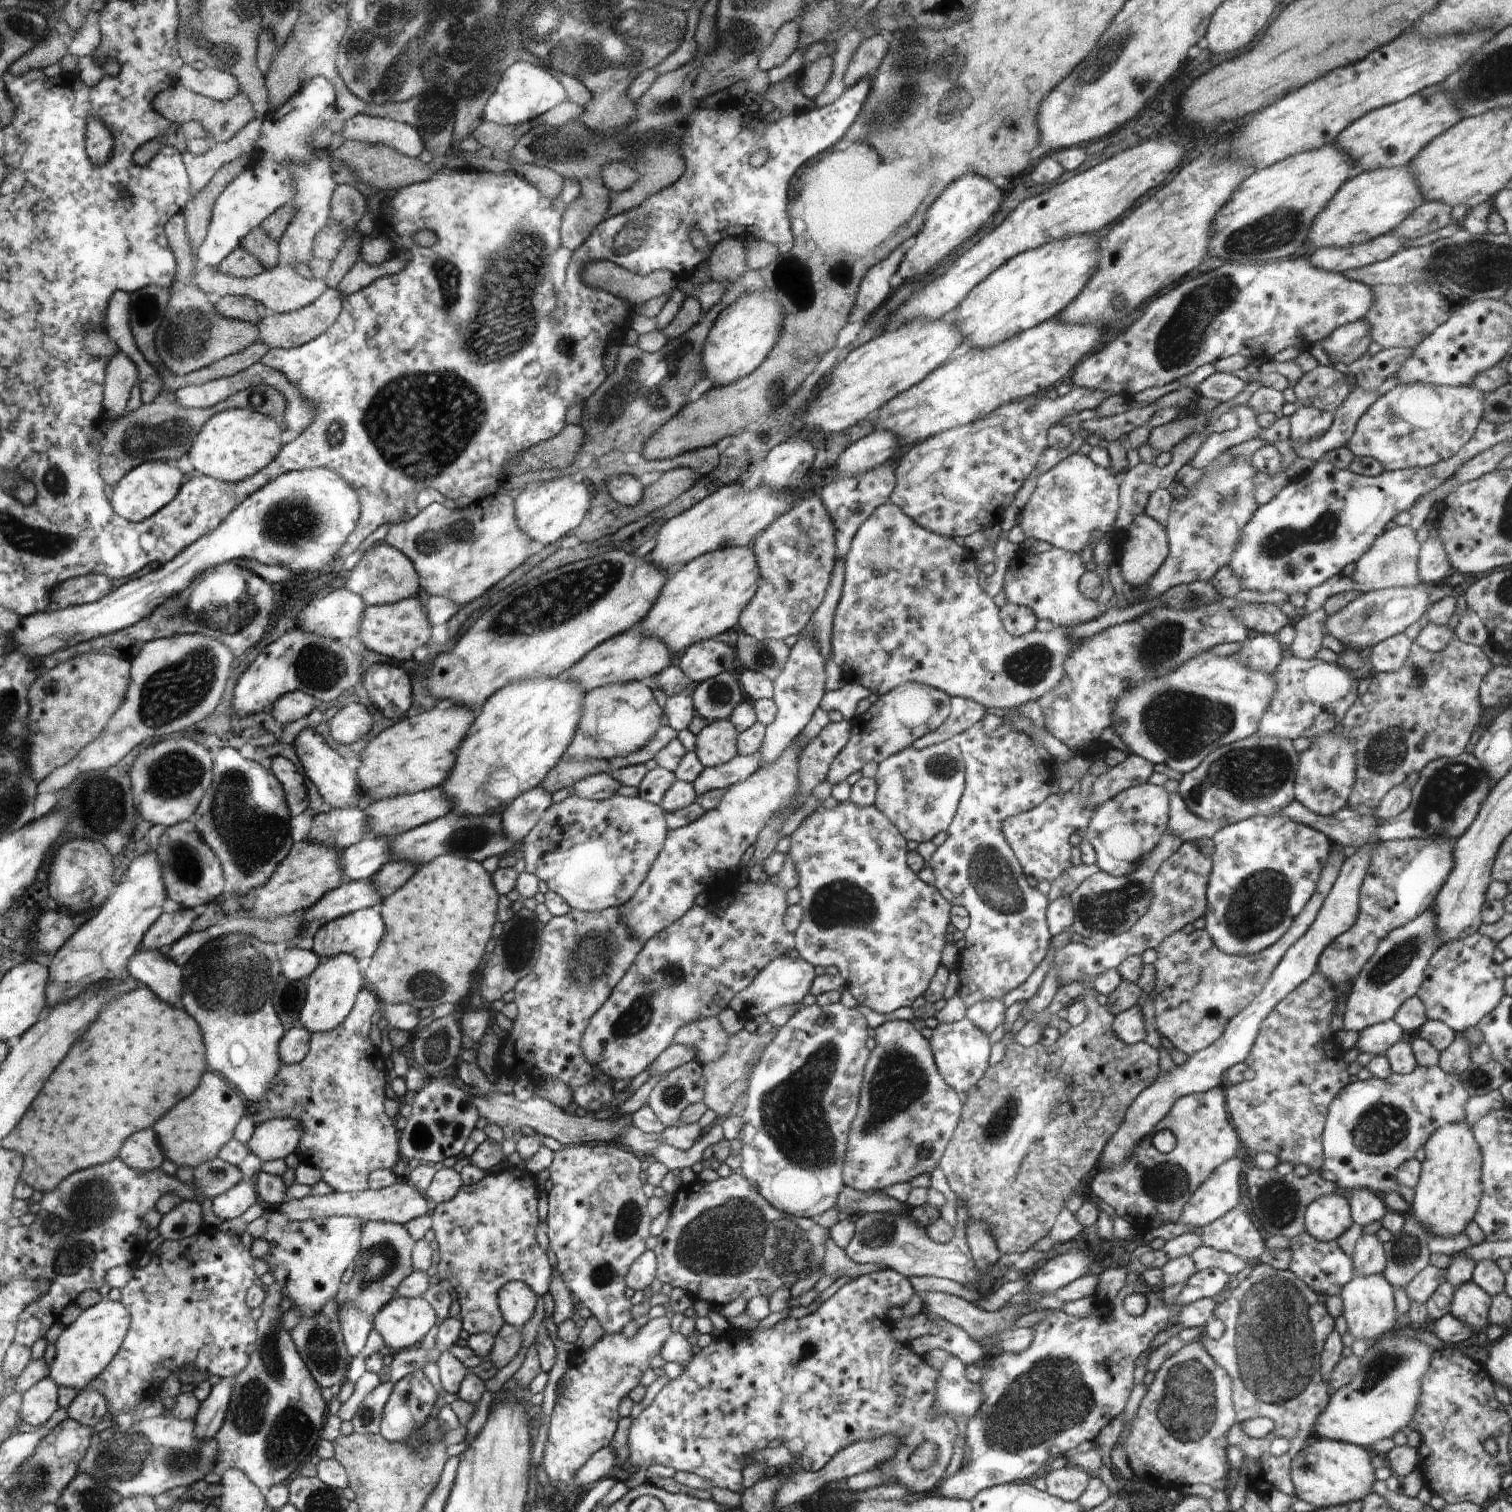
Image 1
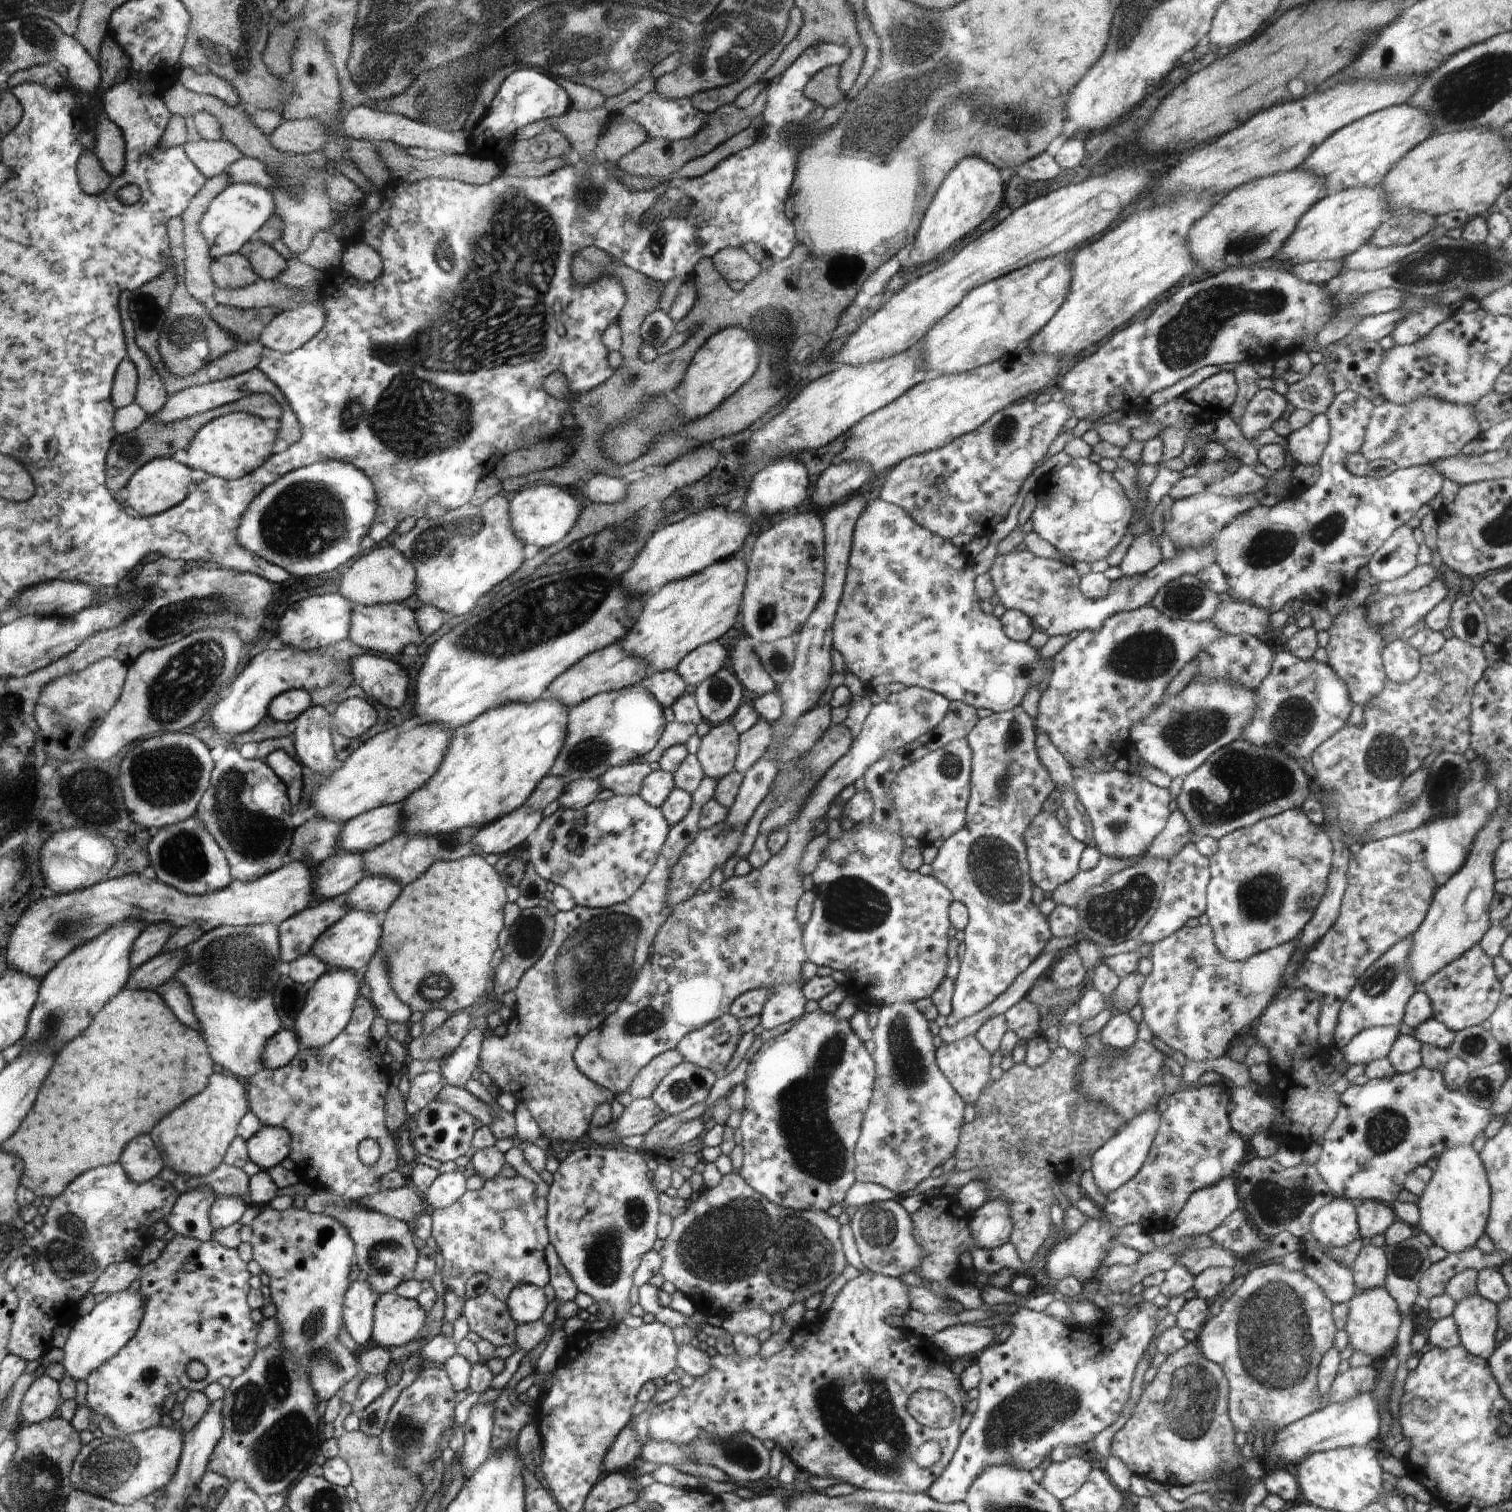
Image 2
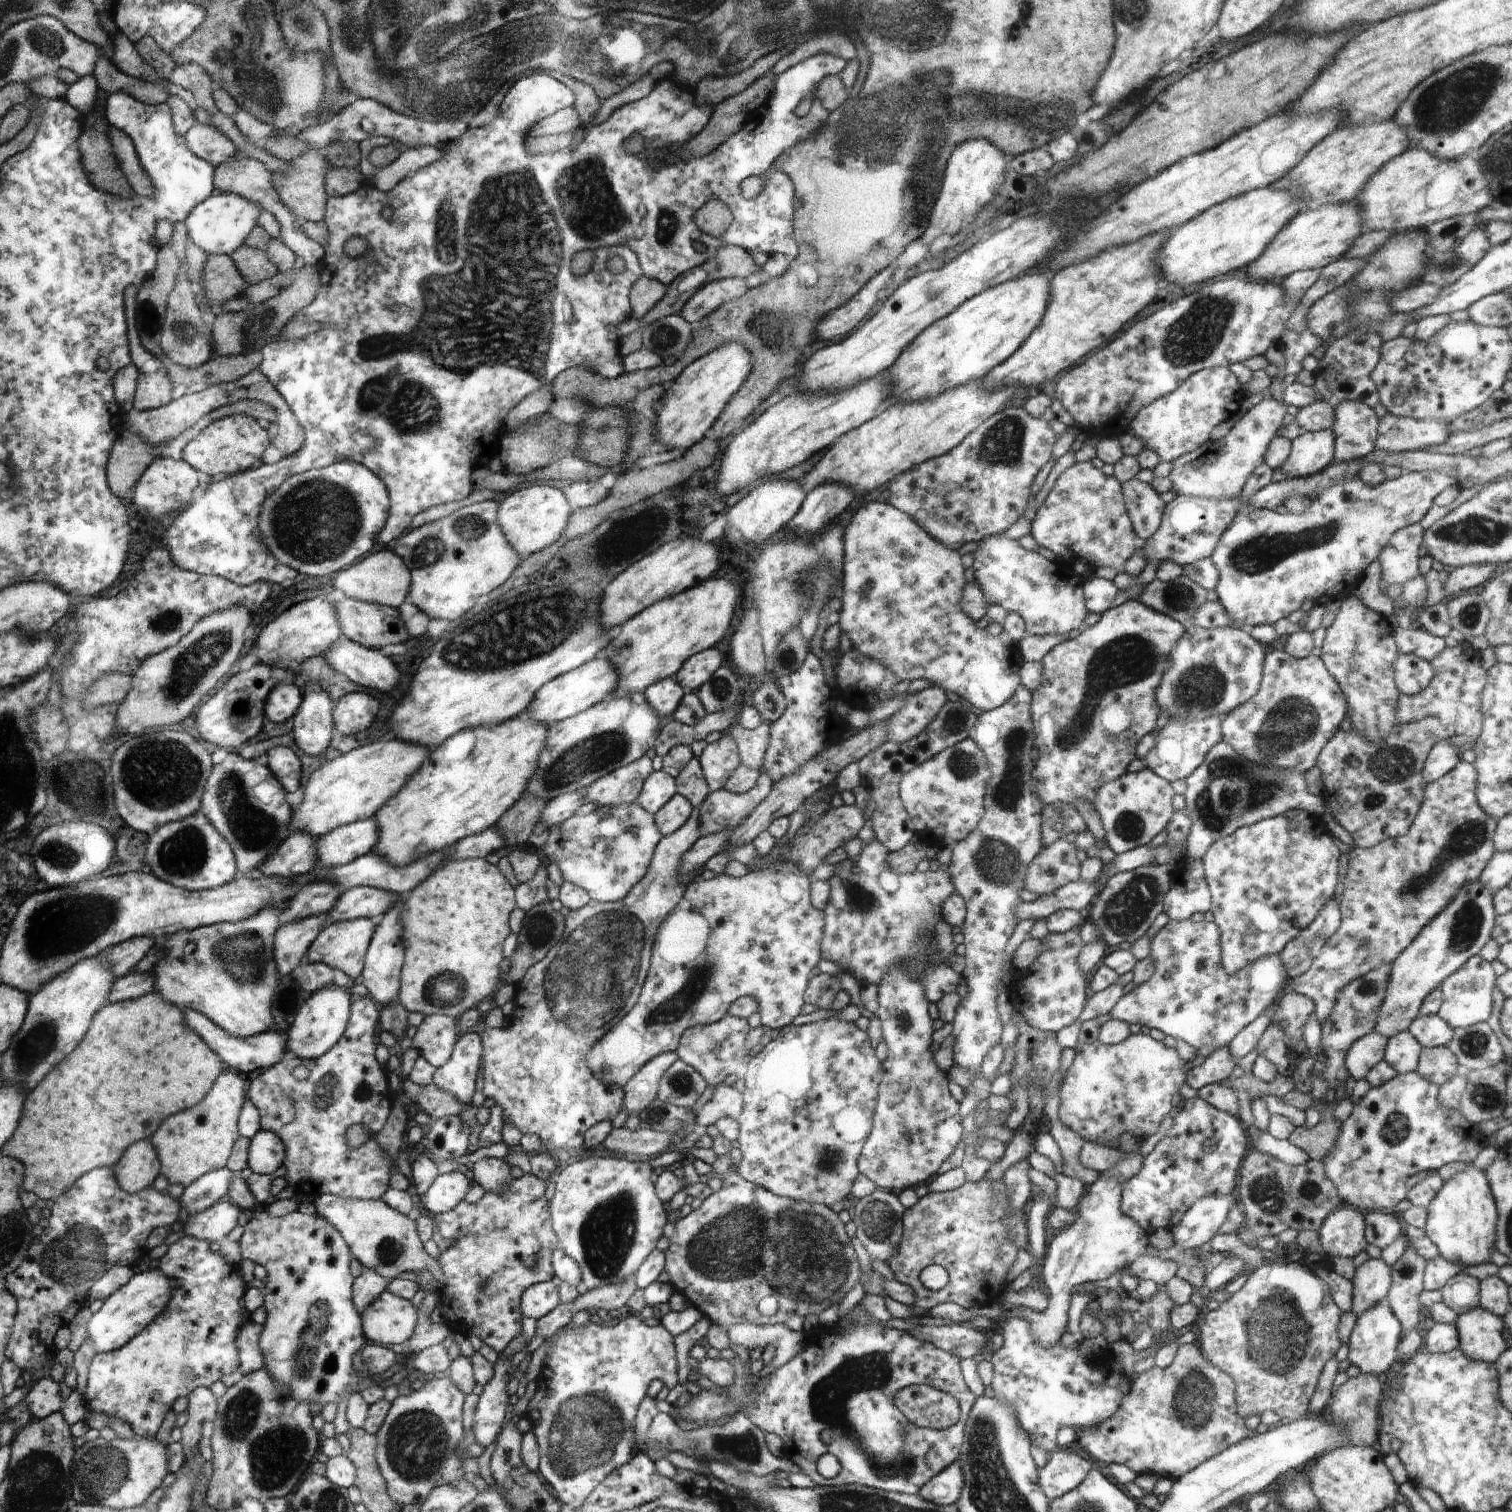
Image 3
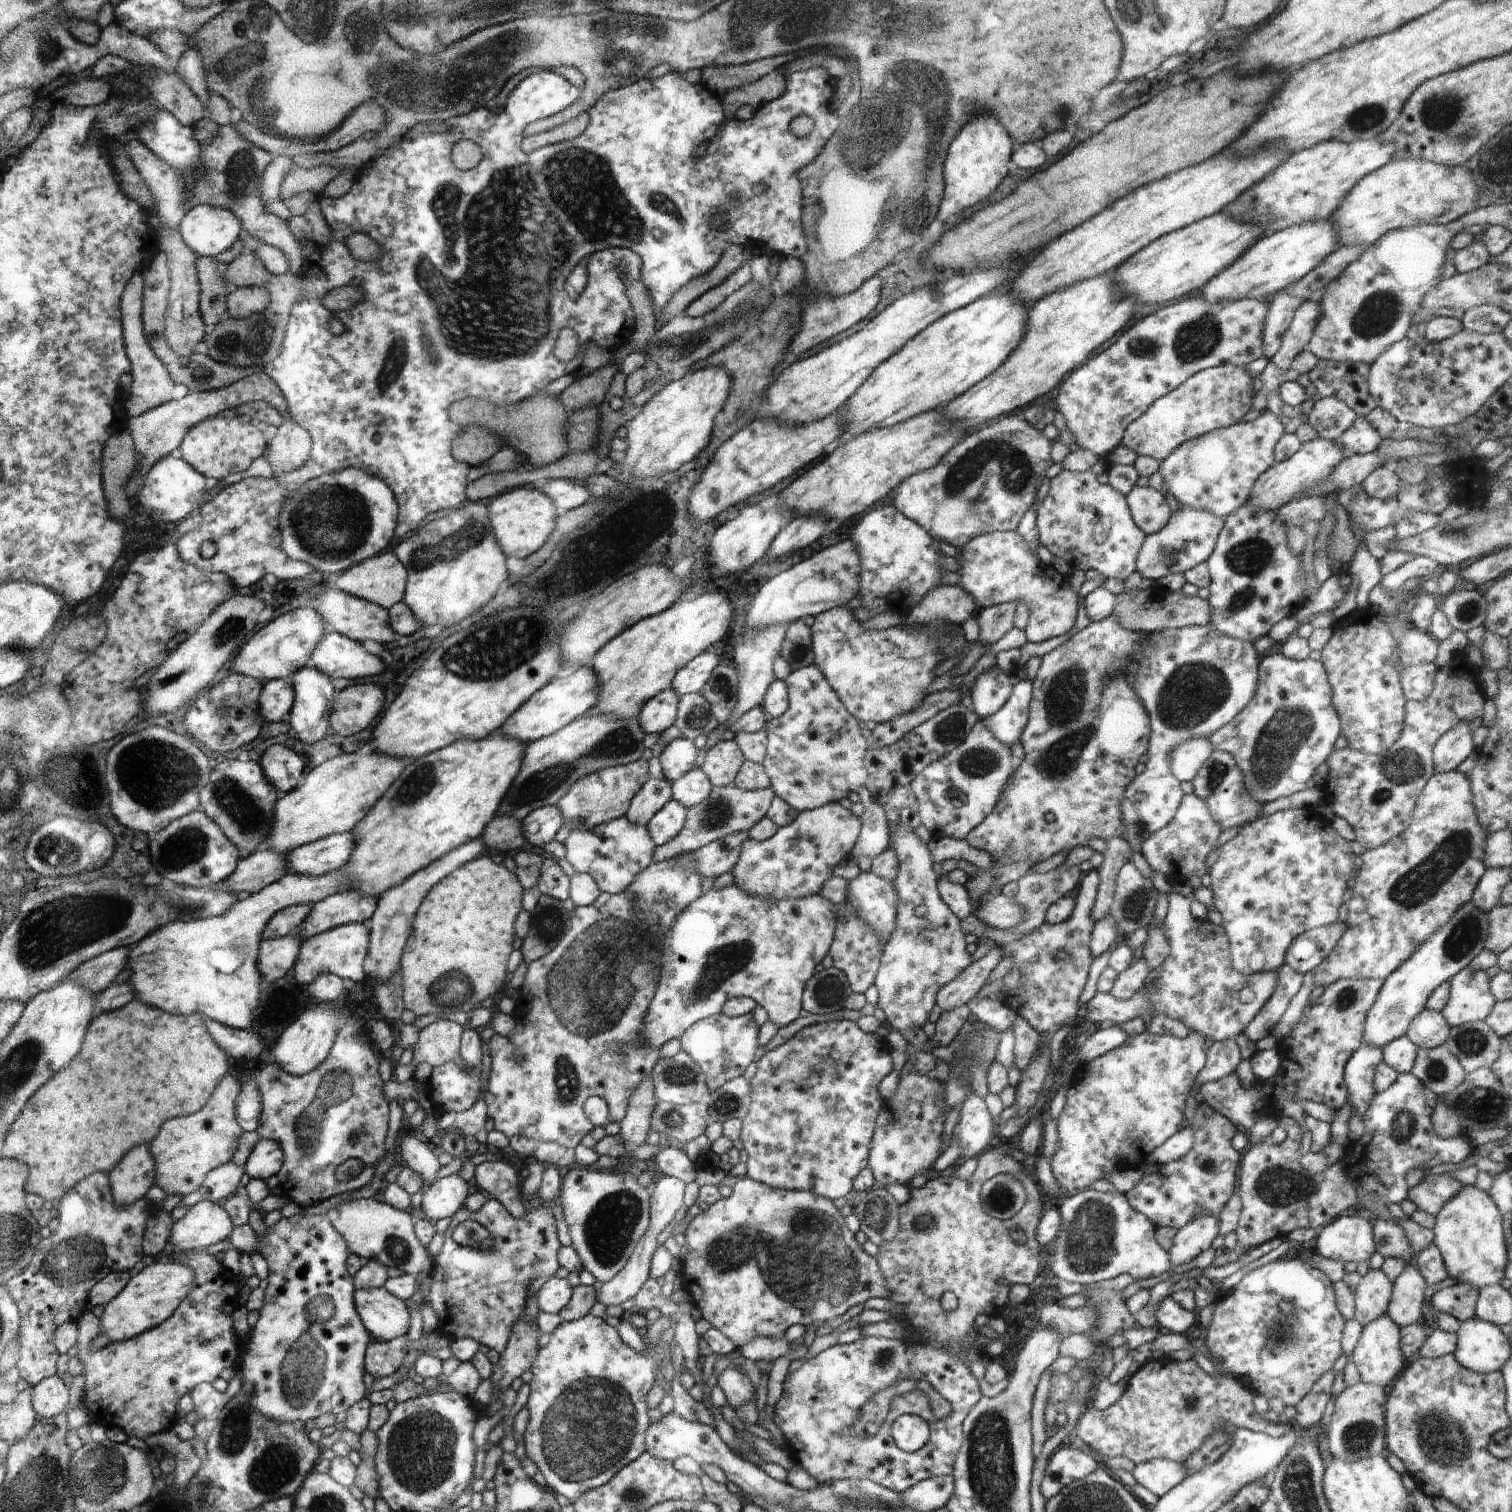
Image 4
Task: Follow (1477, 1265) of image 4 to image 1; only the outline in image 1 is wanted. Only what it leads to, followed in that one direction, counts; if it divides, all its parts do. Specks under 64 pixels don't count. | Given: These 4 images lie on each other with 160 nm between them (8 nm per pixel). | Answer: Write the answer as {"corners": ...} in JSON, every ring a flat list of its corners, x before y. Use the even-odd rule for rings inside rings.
{"corners":[[1466,1122,1440,1127,1423,1146,1425,1160,1421,1163,1420,1178,1413,1189,1411,1213,1436,1237,1457,1237,1472,1222,1482,1198,1481,1150,1473,1130]]}

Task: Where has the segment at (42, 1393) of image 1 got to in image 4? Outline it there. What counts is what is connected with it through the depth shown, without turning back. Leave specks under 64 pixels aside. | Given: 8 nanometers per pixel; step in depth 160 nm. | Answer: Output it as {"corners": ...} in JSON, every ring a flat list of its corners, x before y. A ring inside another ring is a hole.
{"corners":[[58,1375,41,1380,30,1390,30,1395,38,1418,52,1418,64,1413,69,1405,69,1388]]}

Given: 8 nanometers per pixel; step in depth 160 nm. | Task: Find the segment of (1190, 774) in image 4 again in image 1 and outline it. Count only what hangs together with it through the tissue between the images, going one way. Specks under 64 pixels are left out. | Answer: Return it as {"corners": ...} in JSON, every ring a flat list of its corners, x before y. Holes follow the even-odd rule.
{"corners":[[1201,652,1167,677,1144,681,1128,689,1117,702,1112,726,1116,734,1134,755,1153,765,1160,764,1173,776,1180,777,1194,770,1213,750,1257,732,1260,719,1270,704,1275,689,1273,674,1253,671,1232,656,1218,656,1214,652]]}

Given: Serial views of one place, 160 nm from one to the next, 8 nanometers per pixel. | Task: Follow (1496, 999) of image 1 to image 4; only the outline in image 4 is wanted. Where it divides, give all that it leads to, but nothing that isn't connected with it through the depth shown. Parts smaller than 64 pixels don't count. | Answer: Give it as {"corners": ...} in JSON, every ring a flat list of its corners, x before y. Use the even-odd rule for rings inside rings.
{"corners":[[1472,965,1464,967,1449,980,1449,999,1441,1013,1451,1027,1485,1020,1496,1004,1489,982,1486,971]]}

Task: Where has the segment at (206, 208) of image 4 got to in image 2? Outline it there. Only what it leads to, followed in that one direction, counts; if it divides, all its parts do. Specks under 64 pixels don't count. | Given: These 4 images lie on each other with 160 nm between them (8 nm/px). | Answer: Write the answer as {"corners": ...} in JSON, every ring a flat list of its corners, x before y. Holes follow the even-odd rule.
{"corners":[[232,183,225,189,226,194,220,194,222,198,213,198,214,202,209,202,209,208,202,215,200,222,201,233,209,245,212,259,238,253,251,238,256,237,256,233,276,210,274,197,265,187,250,183]]}

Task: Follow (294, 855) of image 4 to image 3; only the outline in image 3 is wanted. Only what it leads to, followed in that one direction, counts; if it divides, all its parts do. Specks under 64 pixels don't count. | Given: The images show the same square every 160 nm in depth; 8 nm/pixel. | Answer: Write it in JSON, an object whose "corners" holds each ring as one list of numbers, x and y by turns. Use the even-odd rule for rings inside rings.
{"corners":[[374,817,341,826,318,838,315,853,318,865,337,867,356,861,372,852,378,840,378,825]]}

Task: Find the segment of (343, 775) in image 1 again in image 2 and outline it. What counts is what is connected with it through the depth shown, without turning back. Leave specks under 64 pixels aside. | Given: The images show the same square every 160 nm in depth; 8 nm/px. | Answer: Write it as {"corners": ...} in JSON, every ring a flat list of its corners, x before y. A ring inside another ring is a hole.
{"corners":[[312,705,295,721,293,741,297,760,318,773,321,781,328,778,340,762,334,758,332,737,330,737,330,714,324,707]]}

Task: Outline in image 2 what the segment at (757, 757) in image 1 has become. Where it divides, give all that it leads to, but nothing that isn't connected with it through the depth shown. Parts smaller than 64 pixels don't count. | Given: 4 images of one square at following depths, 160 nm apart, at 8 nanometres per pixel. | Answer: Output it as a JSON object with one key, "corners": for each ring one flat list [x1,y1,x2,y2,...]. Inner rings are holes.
{"corners":[[705,777,702,785,692,794,692,808,689,814,670,828,668,840,665,841,656,864,630,900,604,908,577,904,572,910,558,911,554,916,555,930,548,950,537,964,521,977,520,984,513,990,516,993,516,1006,514,1014,506,1024,506,1034,497,1036,483,1031,480,1072,488,1074,494,1088,498,1089,500,1094,511,1094,517,1100,517,1104,522,1100,526,1103,532,1118,538,1123,543,1137,547,1138,549,1143,578,1142,584,1139,592,1126,594,1112,603,1103,614,1100,613,1091,581,1073,574,1054,578,1042,584,1040,592,1030,602,1026,607,1018,618,1010,618,1006,633,986,636,975,641,972,642,965,649,959,652,943,656,940,661,926,672,914,669,886,673,866,702,830,701,810,715,793,716,785,717,780]]}

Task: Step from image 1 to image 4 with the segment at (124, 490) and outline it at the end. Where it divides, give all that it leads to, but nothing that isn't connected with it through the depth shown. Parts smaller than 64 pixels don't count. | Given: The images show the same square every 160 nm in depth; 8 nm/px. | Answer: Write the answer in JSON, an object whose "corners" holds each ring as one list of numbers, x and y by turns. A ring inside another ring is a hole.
{"corners":[[172,455,162,457,144,477,144,484,137,495,139,504,155,520,178,524,188,514,200,512,200,504,204,504,209,495,206,492,206,478,194,466,182,458]]}

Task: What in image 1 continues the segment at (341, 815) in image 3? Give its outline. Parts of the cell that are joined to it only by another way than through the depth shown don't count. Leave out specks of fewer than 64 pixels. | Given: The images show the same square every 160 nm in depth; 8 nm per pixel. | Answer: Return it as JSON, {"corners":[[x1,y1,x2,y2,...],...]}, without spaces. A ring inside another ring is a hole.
{"corners":[[446,704,378,733,359,754,356,774,361,794,356,807,364,812,373,802,440,786,456,764,458,749,475,718,476,713,465,706]]}

